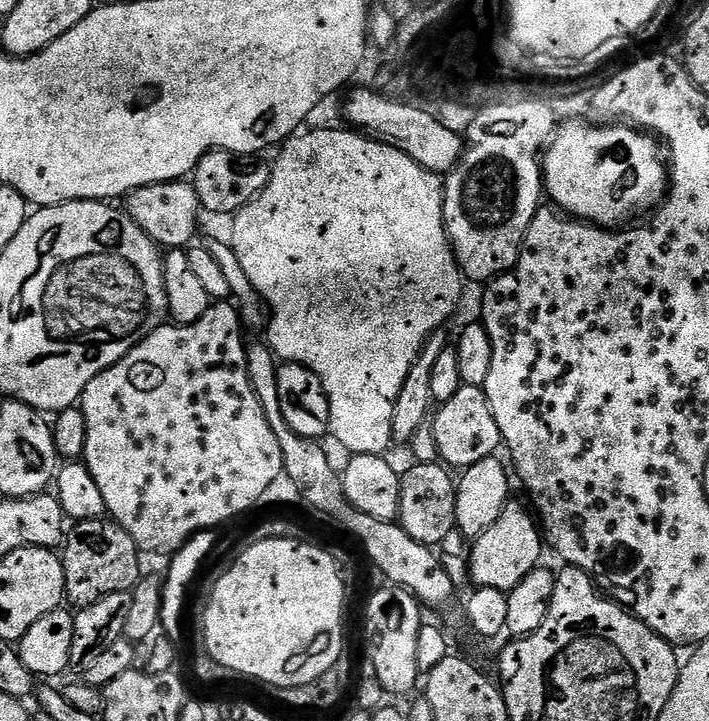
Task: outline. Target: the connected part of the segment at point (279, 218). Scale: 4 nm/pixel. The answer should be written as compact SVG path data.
M340 126L313 127L310 132L301 131L284 141L279 149L280 157L277 158L276 164L271 165L272 177L268 185L246 207L235 213L233 220L236 221L232 224L230 247L234 254L238 254L238 262L242 262L246 278L250 278L256 293L268 306L268 347L281 361L301 364L306 366L306 370L318 374L326 390L326 398L330 402L328 431L331 439L336 439L348 454L379 456L387 453L388 444L393 443L394 402L402 390L402 382L406 382L406 374L410 374L410 366L414 366L414 362L420 357L425 342L445 327L444 323L455 314L456 307L460 304L462 273L460 265L456 263L456 255L452 252L448 232L444 229L444 185L441 177L414 162L414 158L410 158L407 152L383 144L381 140L373 140L359 131L343 130Z

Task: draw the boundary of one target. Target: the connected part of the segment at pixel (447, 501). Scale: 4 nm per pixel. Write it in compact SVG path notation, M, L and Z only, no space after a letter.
M420 462L417 468L403 473L398 523L406 530L406 534L410 534L410 538L429 546L443 545L446 534L456 528L457 511L456 484L453 473L447 467L436 462Z

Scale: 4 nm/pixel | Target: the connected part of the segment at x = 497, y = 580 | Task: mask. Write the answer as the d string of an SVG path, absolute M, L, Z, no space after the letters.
M509 506L498 518L498 522L494 522L494 526L487 528L483 534L475 537L473 546L470 548L470 556L472 552L472 580L473 585L481 588L497 588L503 592L509 593L513 588L519 586L522 578L526 578L526 574L537 571L540 560L540 544L542 548L542 532L538 527L537 521L534 519L531 511L523 512L520 508Z

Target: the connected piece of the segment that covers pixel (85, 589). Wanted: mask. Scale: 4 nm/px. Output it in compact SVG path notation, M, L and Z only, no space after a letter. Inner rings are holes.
M111 518L73 523L62 545L67 603L76 604L75 607L81 609L110 594L131 592L142 579L140 556L142 552L136 547L134 538L130 538L124 527Z

